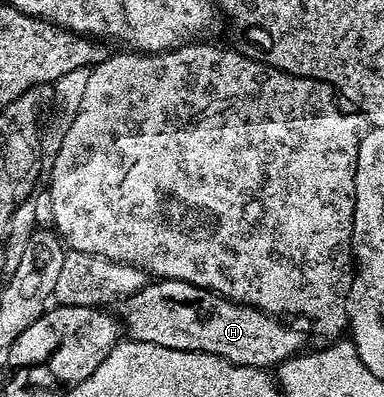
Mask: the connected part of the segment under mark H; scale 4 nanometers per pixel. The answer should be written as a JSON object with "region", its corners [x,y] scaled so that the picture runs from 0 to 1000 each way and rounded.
{"region":[[[398,703],[370,728],[313,761],[313,806],[339,851],[466,884],[557,889],[615,919],[693,935],[732,919],[750,899],[786,887],[794,849],[773,829],[740,819],[729,796],[625,768],[599,748],[557,738],[484,708]]]}

